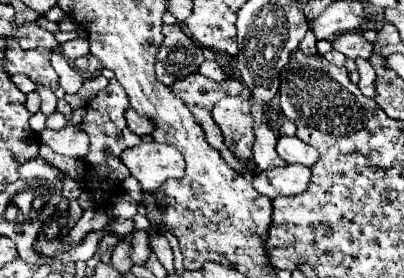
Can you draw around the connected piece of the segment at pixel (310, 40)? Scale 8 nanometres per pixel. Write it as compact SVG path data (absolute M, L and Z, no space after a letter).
M309 19L309 31L307 31L307 35L303 37L303 41L301 41L301 45L299 45L299 49L301 49L303 53L307 53L307 55L313 55L313 53L317 53L317 47L315 47L317 39L313 37L313 29L311 29L311 23L313 23L313 19Z

